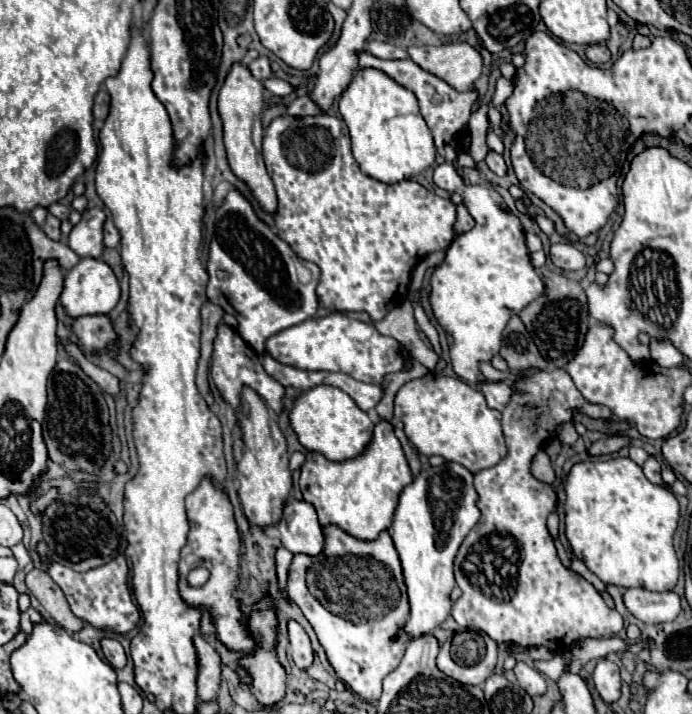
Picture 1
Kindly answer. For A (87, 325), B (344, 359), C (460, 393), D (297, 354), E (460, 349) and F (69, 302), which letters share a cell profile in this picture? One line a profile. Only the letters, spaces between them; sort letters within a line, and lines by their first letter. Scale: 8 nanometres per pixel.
A
B D
C
E
F

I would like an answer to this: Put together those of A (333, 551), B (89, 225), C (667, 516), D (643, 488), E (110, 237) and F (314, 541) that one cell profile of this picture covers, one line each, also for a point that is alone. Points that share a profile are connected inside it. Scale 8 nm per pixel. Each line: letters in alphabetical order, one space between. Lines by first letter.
A
B
C D
E
F

